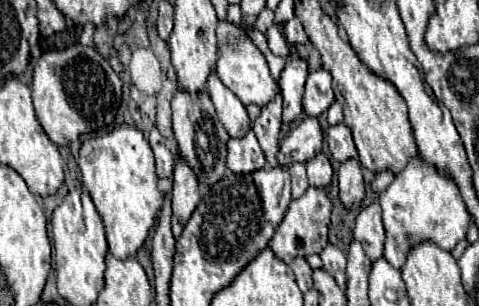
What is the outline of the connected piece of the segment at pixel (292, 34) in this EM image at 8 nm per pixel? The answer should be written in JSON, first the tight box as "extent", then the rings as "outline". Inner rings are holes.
{"extent":[282,16,308,44],"outline":[[[294,16],[292,20],[286,20],[282,24],[284,28],[284,38],[288,40],[288,44],[306,44],[308,42],[308,36],[304,34],[304,28],[302,28],[302,22]]]}

